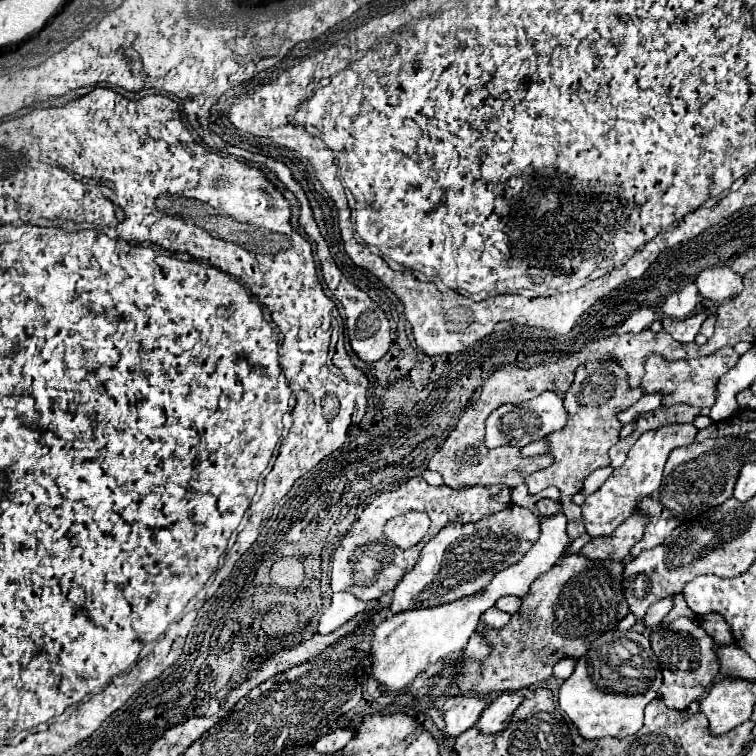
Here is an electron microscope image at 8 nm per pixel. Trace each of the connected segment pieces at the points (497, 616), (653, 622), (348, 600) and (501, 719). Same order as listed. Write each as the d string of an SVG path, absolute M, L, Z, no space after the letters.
M489 608L489 612L485 612L485 614L481 616L481 620L483 620L483 622L489 622L489 626L493 626L493 628L501 629L509 624L511 616L509 616L508 613L499 612L497 608Z
M665 598L665 600L659 600L657 604L653 604L649 608L649 612L645 614L645 620L643 620L645 628L653 630L669 614L669 610L671 610L671 598Z
M337 592L331 598L331 606L323 612L319 626L317 626L317 632L319 634L331 634L333 630L343 626L345 622L363 614L367 608L369 608L369 602L357 600L357 596L353 596L349 592Z
M499 694L481 714L481 718L477 720L477 730L481 734L495 734L495 732L501 732L503 728L507 728L511 716L513 716L513 710L523 702L523 696L519 694Z

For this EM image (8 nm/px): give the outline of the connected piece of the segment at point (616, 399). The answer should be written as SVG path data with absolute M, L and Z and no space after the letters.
M593 360L593 362L579 366L571 388L563 396L565 410L569 414L569 422L565 424L565 428L551 432L545 438L549 442L547 454L553 456L553 464L549 468L529 474L527 486L529 486L529 494L539 494L541 490L545 490L549 486L557 486L561 490L561 494L563 494L561 504L563 504L565 516L569 520L567 532L569 532L571 540L585 536L587 532L585 532L581 506L573 504L569 498L579 492L579 486L583 486L583 480L593 470L607 466L611 462L607 452L613 444L619 442L619 432L623 428L623 424L617 420L617 412L623 412L625 408L633 406L637 400L641 400L641 396L645 396L643 388L635 388L635 390L629 388L625 370L621 368L621 364L617 364L617 360Z

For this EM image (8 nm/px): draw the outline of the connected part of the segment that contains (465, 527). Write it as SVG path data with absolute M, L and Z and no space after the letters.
M511 506L503 512L489 514L469 524L447 524L435 538L431 538L423 546L415 568L397 584L391 610L397 614L413 608L435 608L437 604L449 604L453 600L481 592L481 588L489 584L495 572L507 568L509 564L517 564L517 560L525 556L539 534L539 516L521 506Z

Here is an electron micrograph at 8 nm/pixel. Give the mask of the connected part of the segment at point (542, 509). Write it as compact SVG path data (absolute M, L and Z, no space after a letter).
M541 498L537 502L537 510L539 510L541 516L553 516L553 514L557 514L561 510L561 504L551 500L551 498Z

